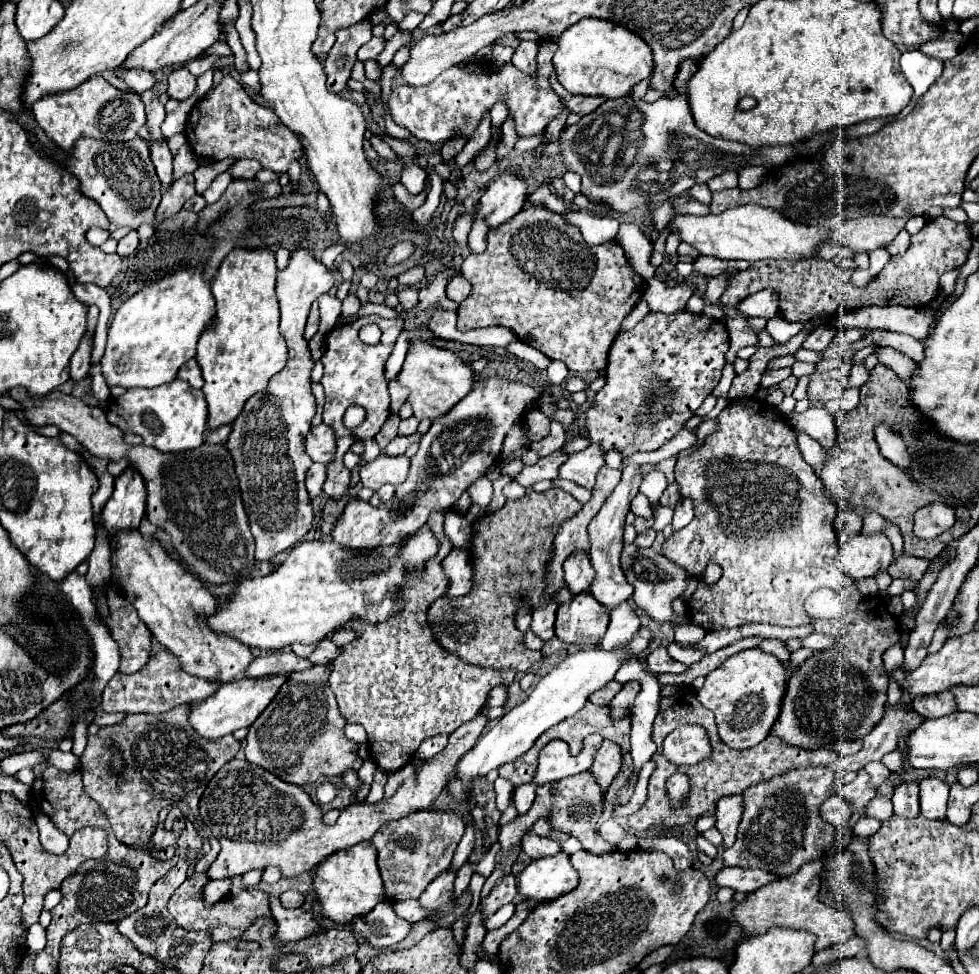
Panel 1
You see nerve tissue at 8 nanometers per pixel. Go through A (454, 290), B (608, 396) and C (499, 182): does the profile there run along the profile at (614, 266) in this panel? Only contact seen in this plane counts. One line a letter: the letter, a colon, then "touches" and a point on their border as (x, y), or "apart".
A: touches (470, 286)
B: touches (608, 351)
C: touches (508, 219)

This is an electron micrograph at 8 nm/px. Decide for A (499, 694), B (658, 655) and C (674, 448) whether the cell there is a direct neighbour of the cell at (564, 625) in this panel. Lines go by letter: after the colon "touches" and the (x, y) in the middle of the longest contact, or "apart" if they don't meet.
A: apart
B: apart
C: apart

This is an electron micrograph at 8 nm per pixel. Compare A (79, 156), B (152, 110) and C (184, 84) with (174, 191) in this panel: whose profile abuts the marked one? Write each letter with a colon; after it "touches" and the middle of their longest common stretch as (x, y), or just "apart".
A: touches (158, 206)
B: apart
C: apart

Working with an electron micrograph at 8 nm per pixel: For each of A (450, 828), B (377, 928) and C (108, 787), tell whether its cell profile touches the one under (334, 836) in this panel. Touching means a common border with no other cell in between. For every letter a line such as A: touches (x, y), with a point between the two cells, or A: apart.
A: touches (394, 818)
B: apart
C: touches (215, 774)

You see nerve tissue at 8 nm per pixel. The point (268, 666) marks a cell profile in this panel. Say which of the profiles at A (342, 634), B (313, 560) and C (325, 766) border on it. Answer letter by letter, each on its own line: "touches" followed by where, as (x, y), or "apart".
A: apart
B: touches (276, 650)
C: touches (300, 670)

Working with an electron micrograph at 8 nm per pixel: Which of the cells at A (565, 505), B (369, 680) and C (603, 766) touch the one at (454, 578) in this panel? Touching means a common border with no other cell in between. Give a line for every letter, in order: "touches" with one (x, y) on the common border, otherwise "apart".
A: touches (469, 588)
B: touches (443, 572)
C: apart

